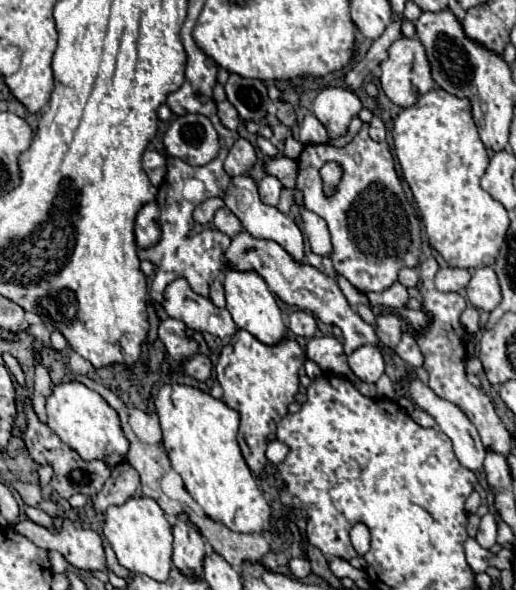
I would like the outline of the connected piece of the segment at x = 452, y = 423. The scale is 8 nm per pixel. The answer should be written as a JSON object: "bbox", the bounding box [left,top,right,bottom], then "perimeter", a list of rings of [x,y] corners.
{"bbox":[410,381,486,473],"perimeter":[[[412,381],[410,395],[426,413],[430,413],[436,419],[438,427],[450,437],[450,441],[454,443],[456,459],[466,469],[474,473],[480,471],[486,457],[486,449],[468,417],[456,405],[450,405],[448,401],[436,397],[434,391],[430,391],[430,387],[422,381]]]}

